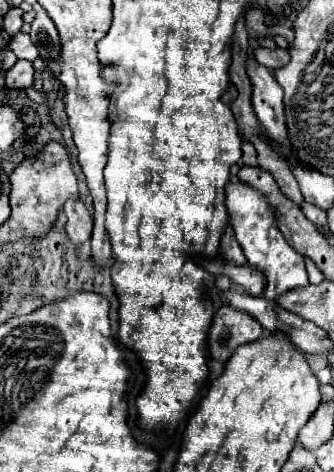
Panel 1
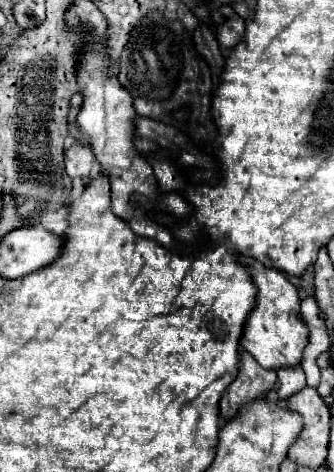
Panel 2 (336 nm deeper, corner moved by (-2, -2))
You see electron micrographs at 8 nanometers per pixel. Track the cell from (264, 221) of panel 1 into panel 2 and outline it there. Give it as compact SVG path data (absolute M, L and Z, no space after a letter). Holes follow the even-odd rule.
M301 367L297 369L277 369L277 377L279 377L279 387L277 387L277 395L279 399L289 399L293 393L299 393L305 387L305 373Z

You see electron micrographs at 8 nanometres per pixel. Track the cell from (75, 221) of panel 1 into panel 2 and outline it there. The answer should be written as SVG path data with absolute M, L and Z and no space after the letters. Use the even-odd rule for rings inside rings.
M73 143L65 149L65 169L69 177L81 177L81 179L89 179L91 175L91 167L93 167L93 151L89 145L81 145L81 143Z

